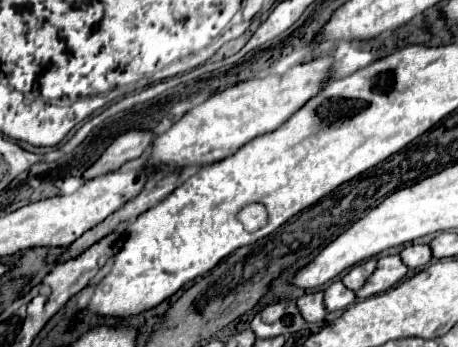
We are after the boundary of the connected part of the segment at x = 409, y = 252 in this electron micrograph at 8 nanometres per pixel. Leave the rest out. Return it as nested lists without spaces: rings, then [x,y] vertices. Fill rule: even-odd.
[[[427,244],[407,246],[399,256],[401,256],[401,260],[405,260],[405,264],[409,268],[423,268],[423,266],[427,266],[433,260],[431,248]]]

